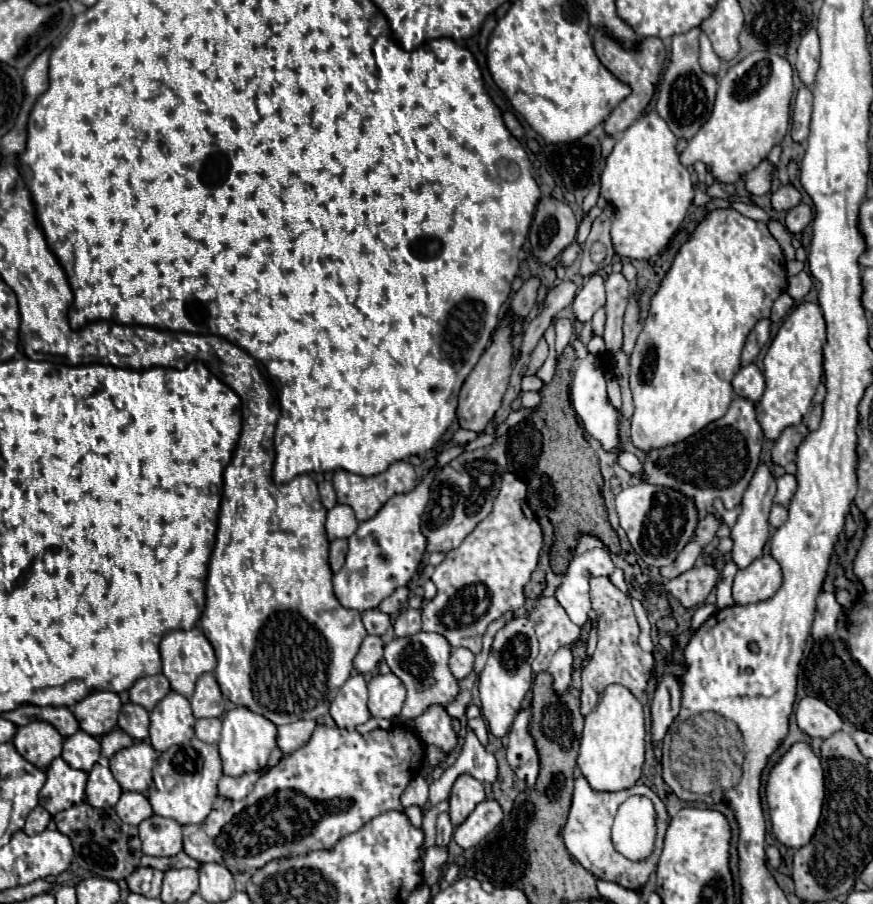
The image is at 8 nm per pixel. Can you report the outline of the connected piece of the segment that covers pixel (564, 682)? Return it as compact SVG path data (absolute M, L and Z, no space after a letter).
M561 647L549 667L549 673L553 675L553 689L557 693L567 691L571 683L571 673L573 673L573 653L569 647Z

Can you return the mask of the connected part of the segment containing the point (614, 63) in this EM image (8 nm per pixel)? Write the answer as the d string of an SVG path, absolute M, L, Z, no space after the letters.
M597 31L595 33L595 39L593 39L593 45L595 45L595 53L599 57L599 61L623 83L627 83L631 87L631 95L627 99L623 99L615 109L613 113L609 115L609 119L605 121L605 133L611 135L611 137L617 137L619 133L623 133L643 111L645 107L649 105L653 93L655 93L655 85L661 77L661 69L663 69L663 61L665 61L665 45L661 39L657 37L647 37L641 41L641 47L639 51L629 51L625 47L621 47L619 43L615 43L611 37L607 37L603 31Z

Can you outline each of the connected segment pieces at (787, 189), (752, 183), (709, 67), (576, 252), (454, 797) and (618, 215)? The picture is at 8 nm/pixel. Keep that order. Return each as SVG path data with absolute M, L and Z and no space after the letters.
M781 185L771 195L771 203L775 211L789 211L791 207L799 205L799 201L801 201L801 193L793 185Z
M763 159L757 167L745 173L745 189L749 195L765 195L771 189L773 173L777 171L775 165L771 165L769 159Z
M701 33L701 57L699 57L699 63L703 67L703 71L709 71L709 73L717 73L719 67L721 67L721 59L717 59L717 55L713 53L711 49L711 41L707 39L705 33Z
M573 243L573 245L569 245L569 247L561 253L559 261L561 261L561 263L563 263L563 267L567 269L567 267L571 267L571 265L573 265L573 261L575 261L579 255L581 255L581 247L579 247L577 243Z
M459 775L455 785L453 785L453 793L451 793L451 821L453 825L461 825L467 815L481 803L485 801L485 787L481 781L473 779L471 775Z
M655 113L639 117L617 139L601 177L601 195L615 207L611 239L617 255L627 259L649 259L668 246L678 231L691 201L693 187L689 171L675 153L677 137Z

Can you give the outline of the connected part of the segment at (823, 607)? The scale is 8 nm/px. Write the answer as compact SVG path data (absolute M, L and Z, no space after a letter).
M823 591L817 597L817 613L815 613L811 635L815 639L833 635L835 629L837 629L837 617L839 617L839 613L841 613L841 605L835 601L835 595Z

